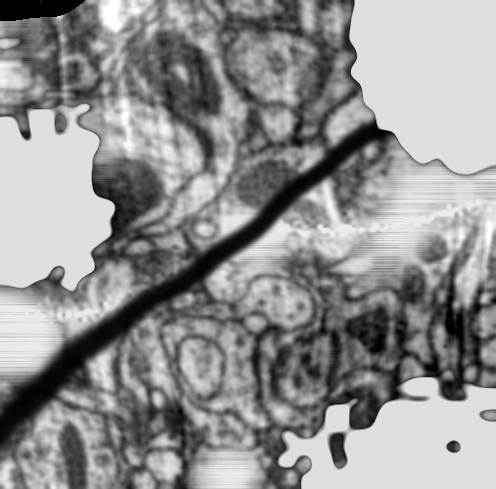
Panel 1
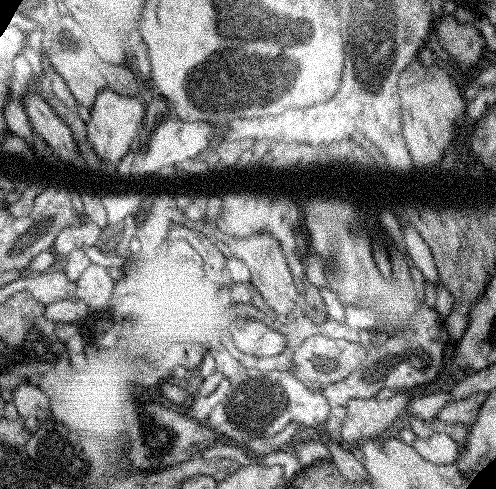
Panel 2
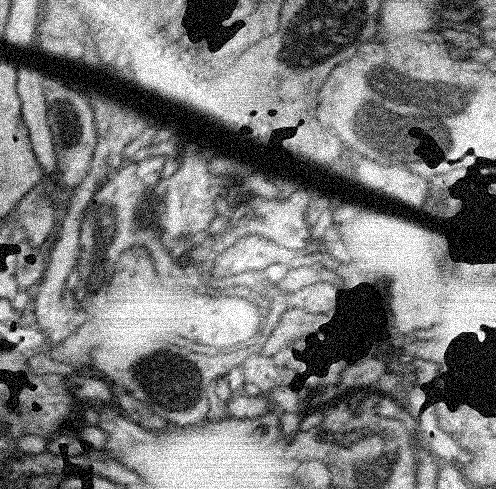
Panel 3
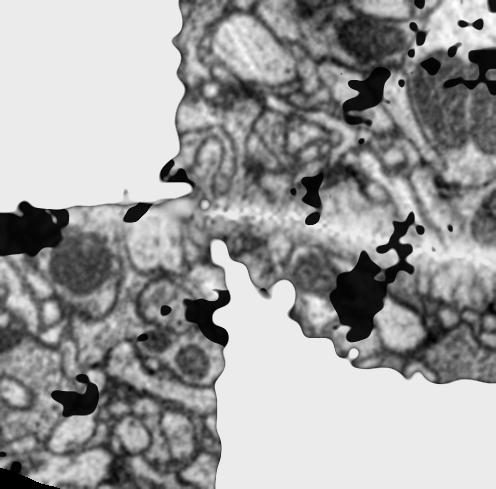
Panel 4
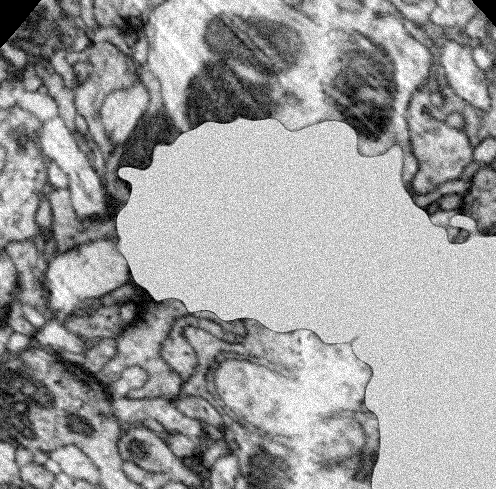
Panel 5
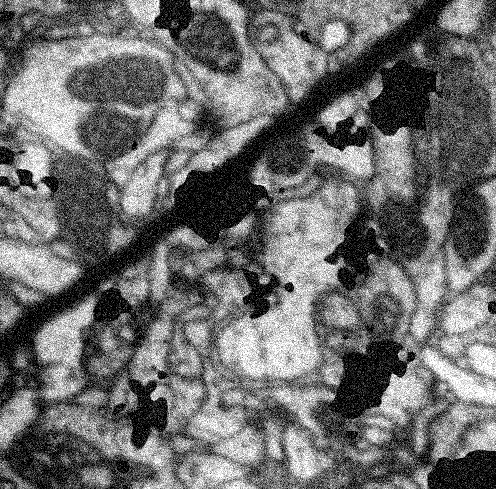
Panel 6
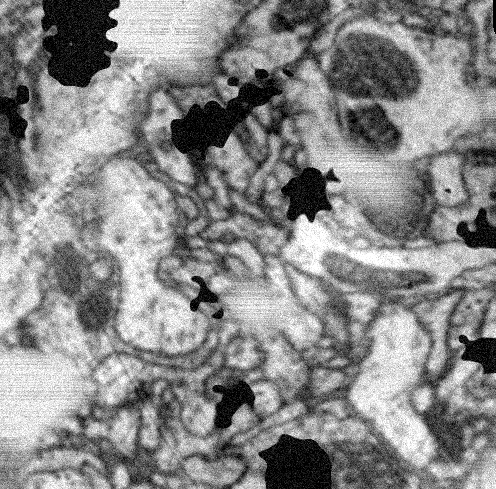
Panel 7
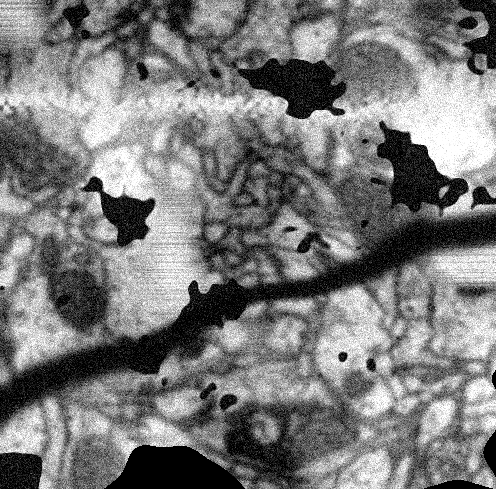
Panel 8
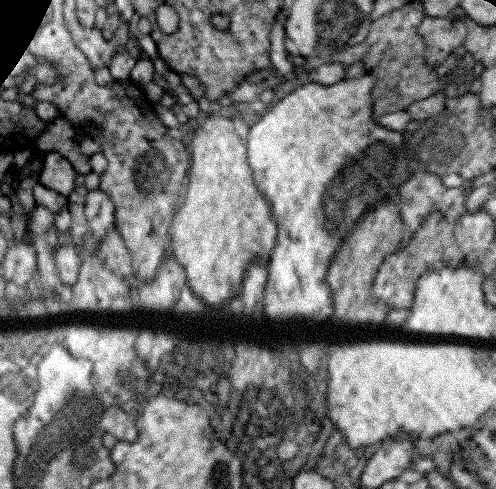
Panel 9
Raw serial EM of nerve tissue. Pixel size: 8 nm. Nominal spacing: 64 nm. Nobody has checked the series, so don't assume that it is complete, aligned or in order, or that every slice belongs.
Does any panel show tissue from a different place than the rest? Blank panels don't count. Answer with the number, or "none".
9

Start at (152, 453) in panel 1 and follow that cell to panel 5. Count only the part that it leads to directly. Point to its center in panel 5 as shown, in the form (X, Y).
(97, 269)

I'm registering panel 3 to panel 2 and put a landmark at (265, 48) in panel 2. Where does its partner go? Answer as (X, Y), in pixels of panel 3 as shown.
(407, 106)

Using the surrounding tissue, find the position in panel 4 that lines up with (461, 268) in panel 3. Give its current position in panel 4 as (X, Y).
(288, 16)

